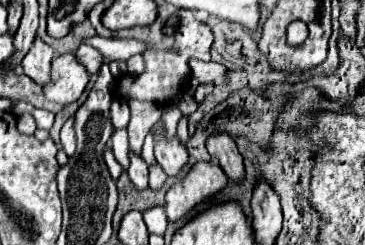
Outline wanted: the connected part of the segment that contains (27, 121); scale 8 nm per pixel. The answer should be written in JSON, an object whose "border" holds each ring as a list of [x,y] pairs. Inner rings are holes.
{"border":[[[22,114],[22,116],[18,116],[18,130],[22,132],[22,134],[34,134],[34,130],[36,130],[36,122],[34,122],[34,118],[32,118],[32,114]]]}

